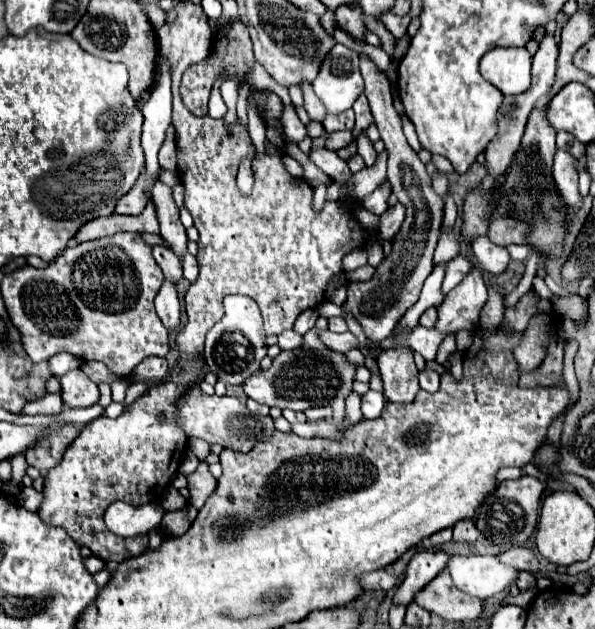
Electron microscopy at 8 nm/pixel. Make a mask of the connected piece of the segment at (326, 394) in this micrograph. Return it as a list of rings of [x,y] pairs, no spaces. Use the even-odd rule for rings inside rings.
[[[319,316],[313,330],[305,334],[305,346],[303,350],[293,352],[281,352],[269,370],[257,370],[251,378],[243,382],[243,392],[253,398],[259,404],[277,406],[277,408],[291,408],[291,410],[307,410],[313,406],[333,406],[335,416],[345,414],[345,398],[351,394],[355,368],[347,362],[343,354],[337,354],[329,350],[327,346],[321,346],[321,340],[317,338],[317,332],[327,328],[327,318]]]

